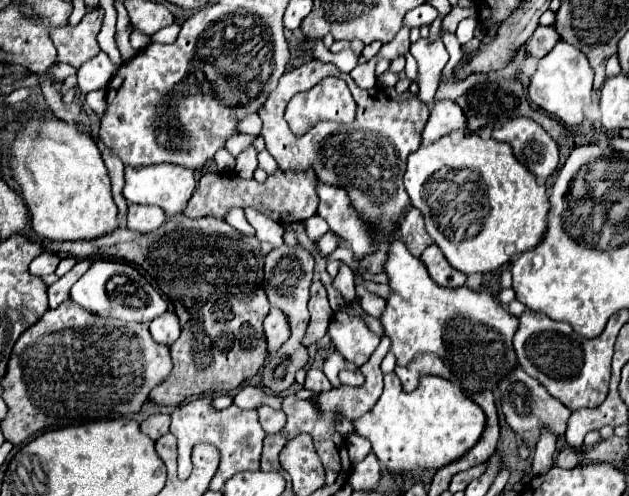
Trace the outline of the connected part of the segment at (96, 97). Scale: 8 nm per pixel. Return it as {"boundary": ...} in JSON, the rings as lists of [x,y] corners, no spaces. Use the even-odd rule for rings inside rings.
{"boundary":[[[95,90],[85,96],[85,104],[99,116],[105,112],[105,90]]]}

